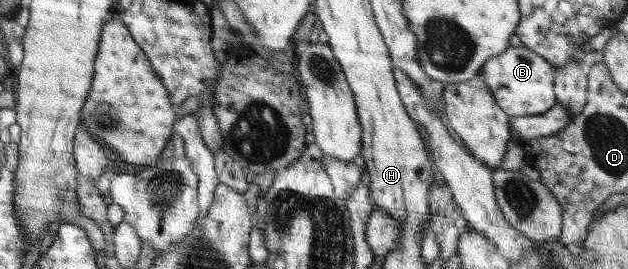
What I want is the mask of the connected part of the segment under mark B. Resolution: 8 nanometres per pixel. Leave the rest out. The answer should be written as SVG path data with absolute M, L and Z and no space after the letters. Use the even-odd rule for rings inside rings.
M522 45L521 47L509 47L501 57L493 57L489 61L489 65L485 65L485 69L479 70L478 75L480 75L480 79L486 81L493 97L496 98L497 105L512 119L513 117L537 116L555 107L557 104L555 69L556 67L541 57L539 53L535 53L532 49L527 49Z

